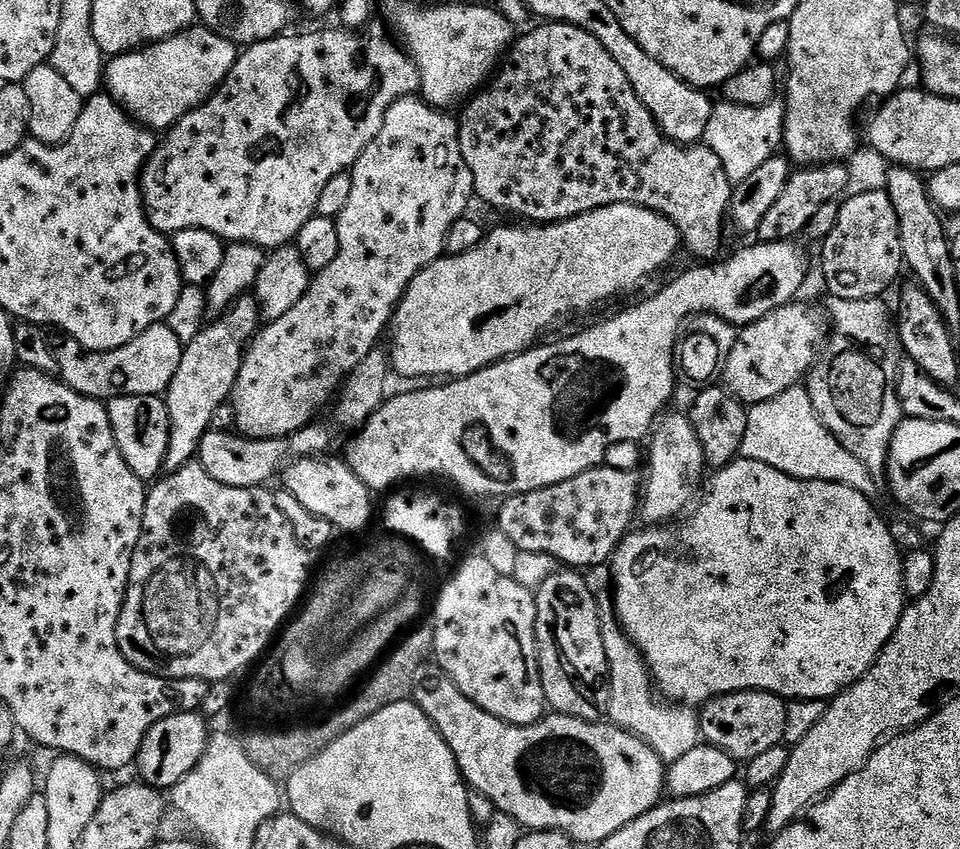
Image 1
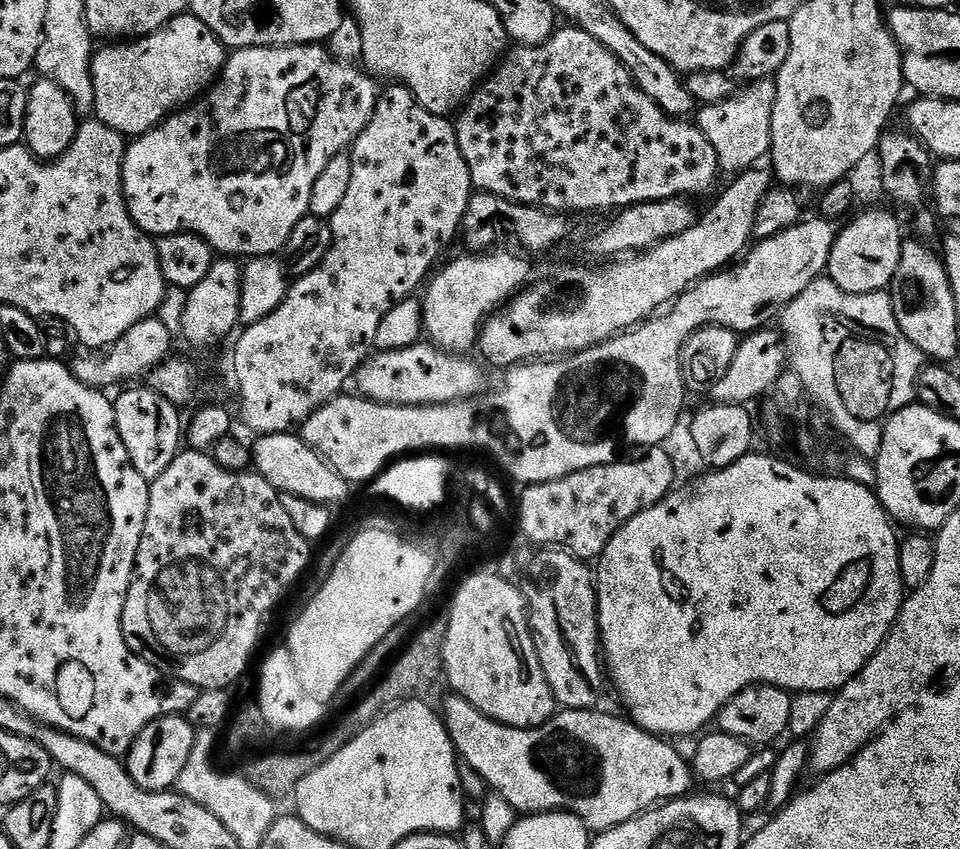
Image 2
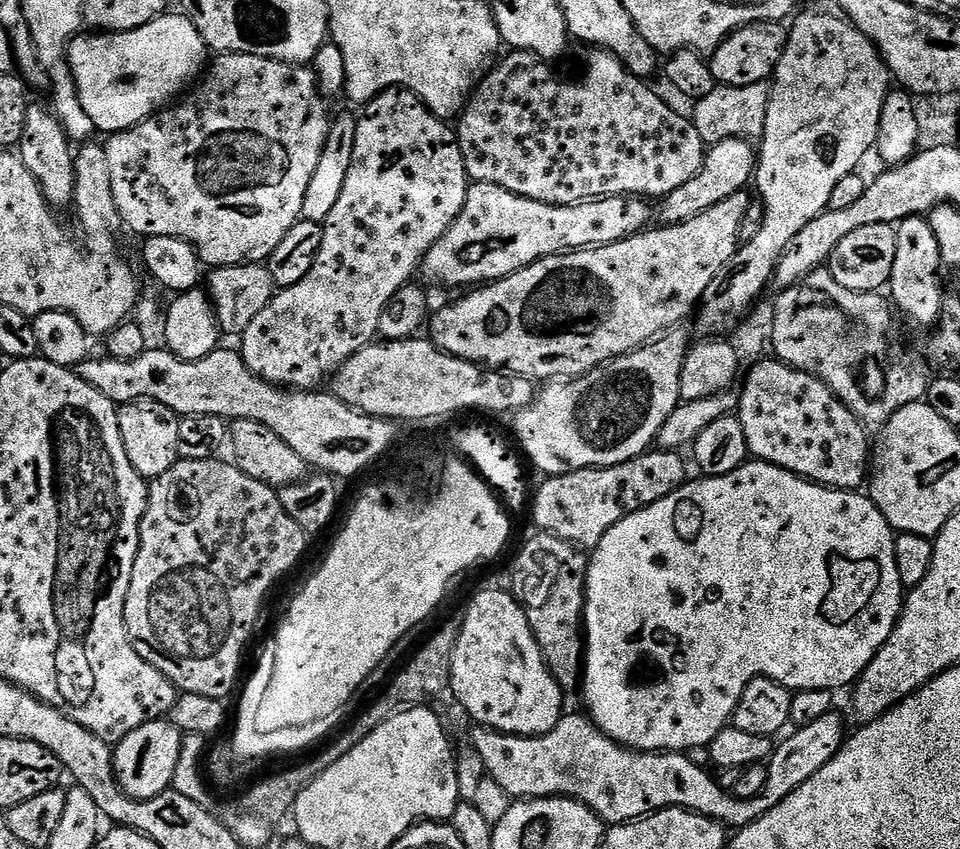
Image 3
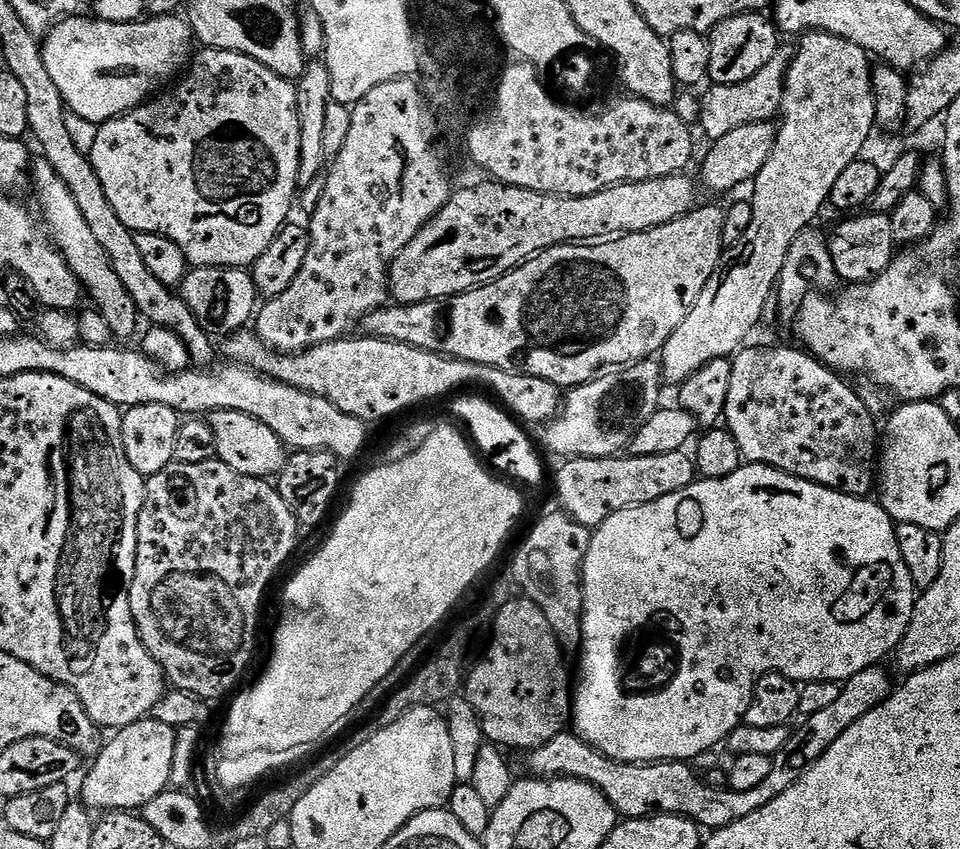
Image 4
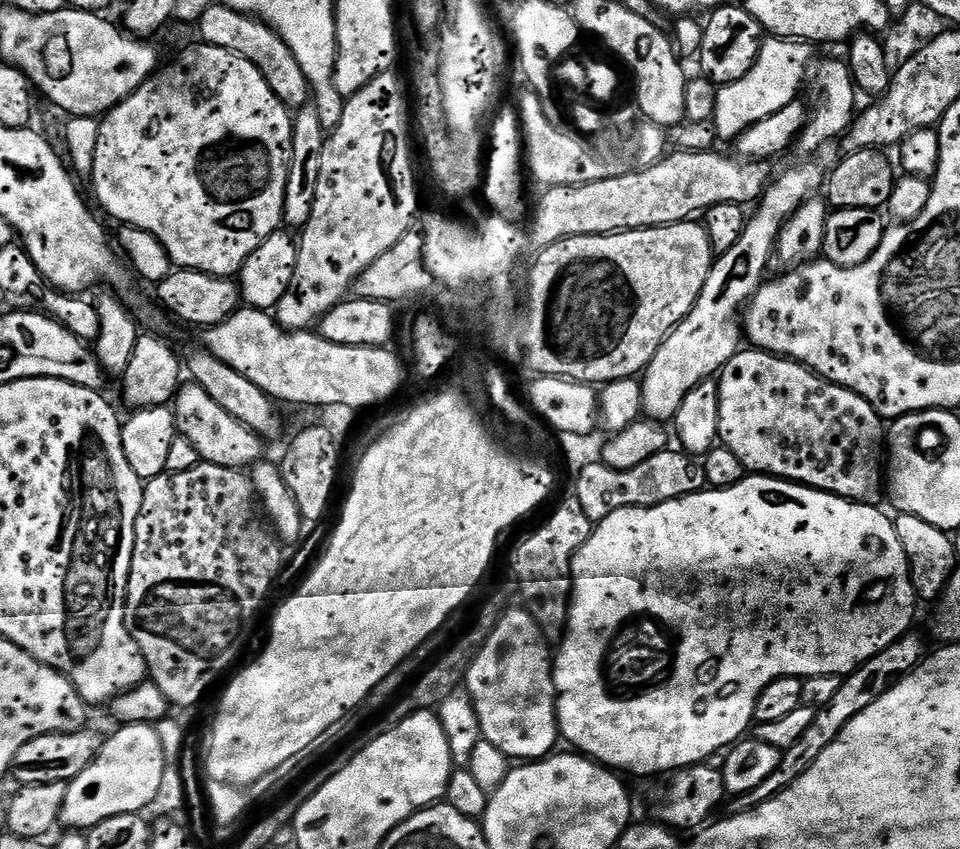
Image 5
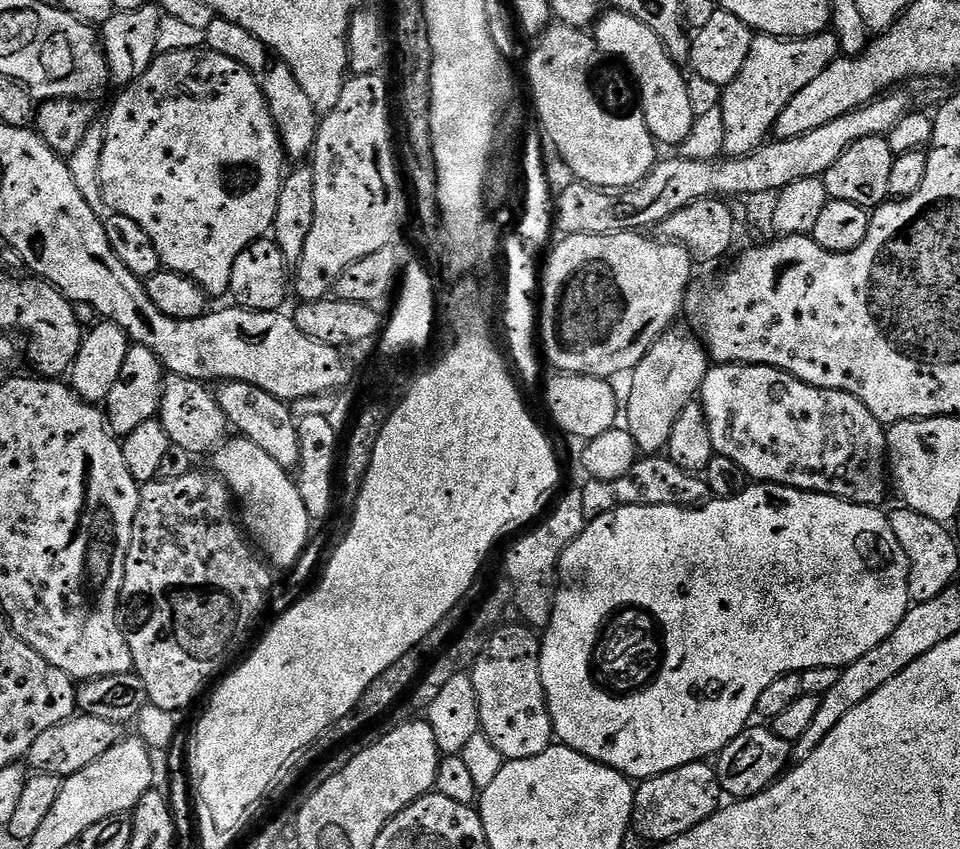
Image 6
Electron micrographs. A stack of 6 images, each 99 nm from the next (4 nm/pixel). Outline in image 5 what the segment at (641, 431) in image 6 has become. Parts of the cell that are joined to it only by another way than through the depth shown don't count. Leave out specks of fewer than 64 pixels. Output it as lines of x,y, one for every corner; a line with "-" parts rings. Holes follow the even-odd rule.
796,164
793,168
788,168
784,173
777,175
769,183
764,195
760,197
755,205
754,211
748,216
748,225
742,230
742,238
730,250
719,253
718,259
713,263
712,272
706,278
706,286
702,286
702,294
698,302
686,314
686,318
676,327
673,332
662,342
662,346
654,354
654,358
642,373
642,402
644,403
642,412
649,420
657,422
675,421
678,414
678,406
682,406
686,394
698,386
698,382
713,379
724,367
730,358
734,358
742,348
742,316
744,309
748,306
748,301
765,283
766,275
764,271
768,268
768,259
773,259
776,240
780,237
780,231
784,229
784,222
789,220
807,200
813,199
812,192
825,183
826,176
816,164

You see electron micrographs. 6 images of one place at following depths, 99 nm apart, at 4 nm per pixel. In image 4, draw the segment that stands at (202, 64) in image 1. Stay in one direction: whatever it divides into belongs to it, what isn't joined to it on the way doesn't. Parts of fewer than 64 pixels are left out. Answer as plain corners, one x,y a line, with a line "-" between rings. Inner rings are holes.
80,15
60,21
43,37
44,61
68,111
98,126
159,93
162,86
185,71
193,55
192,28
183,15
153,16
132,24
102,22
91,15

